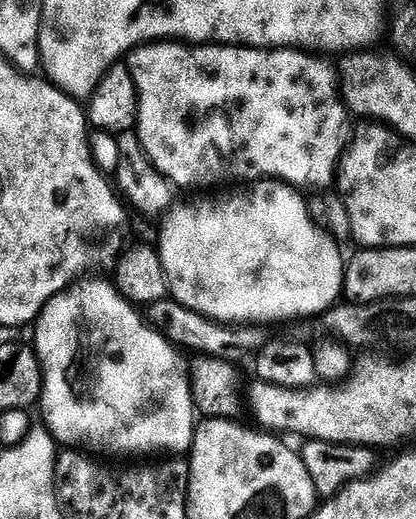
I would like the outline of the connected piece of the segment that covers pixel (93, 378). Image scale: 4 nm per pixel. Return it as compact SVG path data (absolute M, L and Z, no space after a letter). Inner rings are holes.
M79 280L74 283L73 286L70 286L69 289L64 292L60 292L56 296L52 296L52 300L48 300L48 304L44 304L44 308L41 312L38 313L38 321L33 323L32 331L34 330L34 342L32 341L33 349L36 351L38 355L39 364L42 366L42 397L40 401L40 409L42 408L42 414L46 419L44 419L44 425L47 430L50 431L52 437L54 437L55 443L59 447L62 448L77 448L82 452L93 452L95 455L98 454L162 454L158 456L182 456L193 447L194 445L194 428L196 425L196 417L194 418L194 414L196 415L196 407L194 405L194 392L192 389L192 378L188 373L188 366L185 366L182 363L183 355L179 353L176 349L174 343L169 342L160 331L155 330L153 326L150 325L149 321L145 317L142 318L138 315L139 307L135 305L135 303L126 301L125 298L122 297L118 292L117 285L111 284L110 286L106 282L86 282L87 280Z

